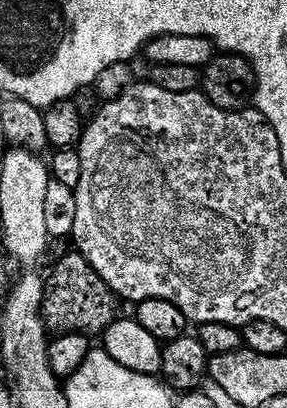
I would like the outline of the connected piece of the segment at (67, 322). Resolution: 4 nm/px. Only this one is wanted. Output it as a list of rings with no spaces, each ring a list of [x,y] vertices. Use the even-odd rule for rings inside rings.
[[[76,252],[65,254],[57,262],[53,275],[48,275],[45,287],[45,325],[54,335],[83,334],[86,336],[104,335],[105,330],[118,317],[119,299],[91,268],[91,264],[84,256]]]

